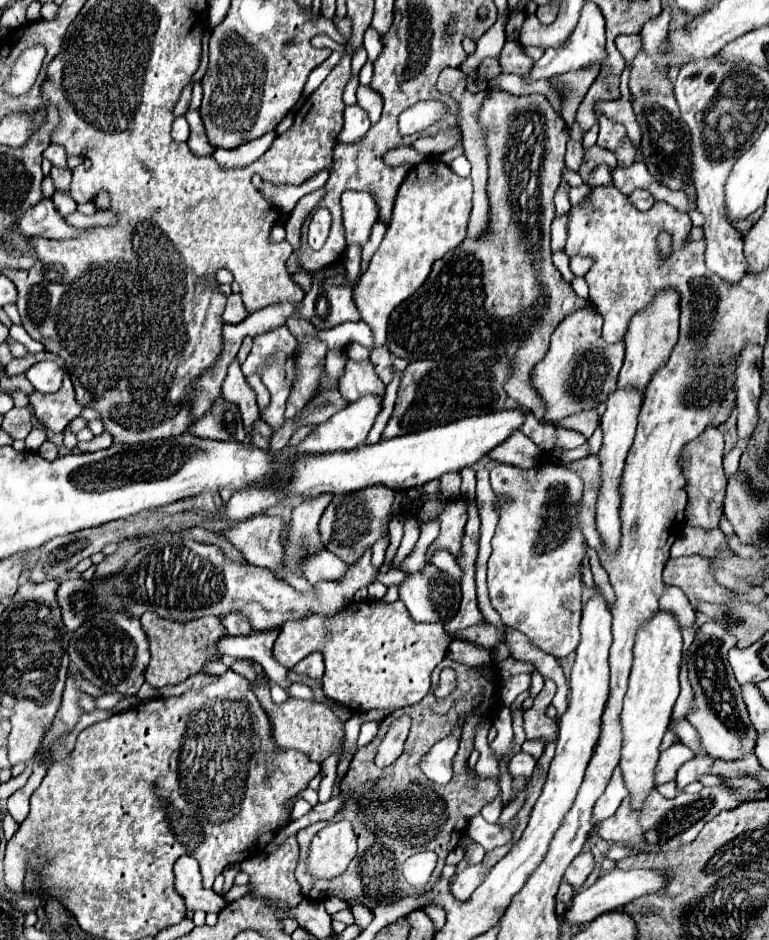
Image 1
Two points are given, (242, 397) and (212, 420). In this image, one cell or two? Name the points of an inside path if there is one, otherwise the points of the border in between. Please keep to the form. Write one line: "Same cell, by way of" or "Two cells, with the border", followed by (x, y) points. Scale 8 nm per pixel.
Two cells, with the border (221, 394), (227, 401), (234, 403), (238, 407), (238, 410), (240, 410), (243, 418), (245, 431), (249, 435)

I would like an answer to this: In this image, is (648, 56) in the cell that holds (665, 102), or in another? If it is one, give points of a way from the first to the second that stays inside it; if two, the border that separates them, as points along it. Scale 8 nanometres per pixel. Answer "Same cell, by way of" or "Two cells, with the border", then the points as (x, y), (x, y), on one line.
Same cell, by way of (650, 80)

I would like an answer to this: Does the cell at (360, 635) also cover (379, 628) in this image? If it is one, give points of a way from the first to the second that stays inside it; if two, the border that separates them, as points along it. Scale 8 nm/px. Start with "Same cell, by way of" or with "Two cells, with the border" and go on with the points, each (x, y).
Same cell, by way of (372, 636)

